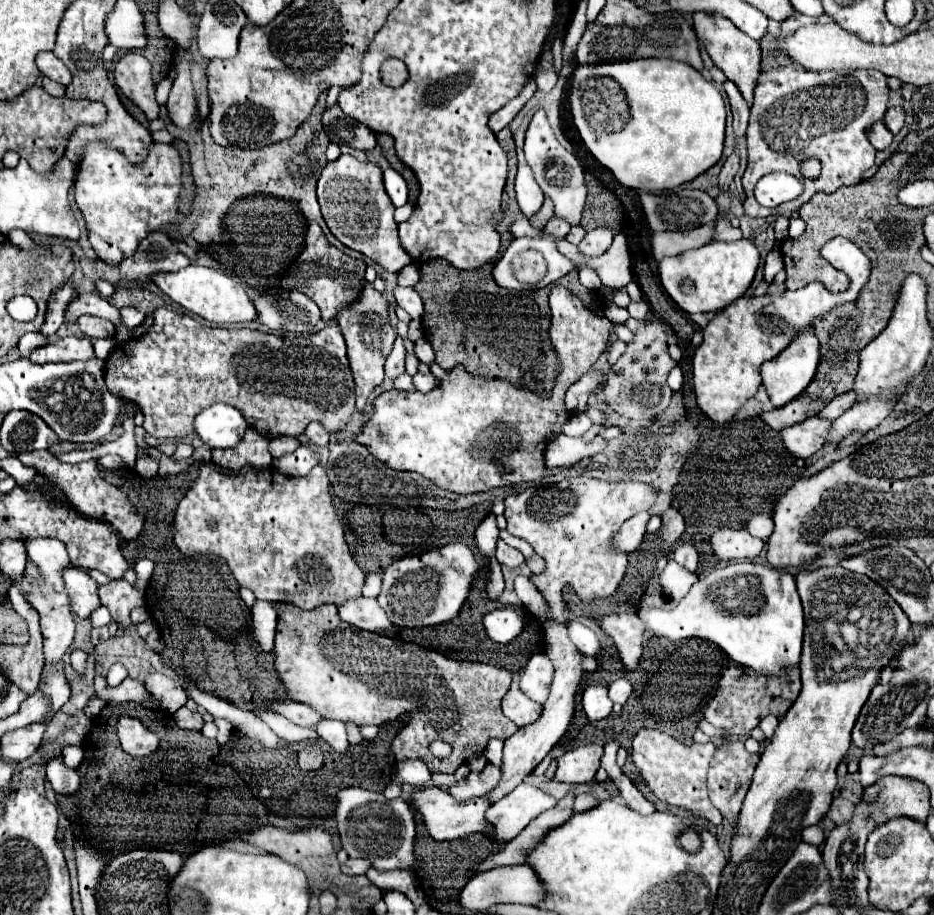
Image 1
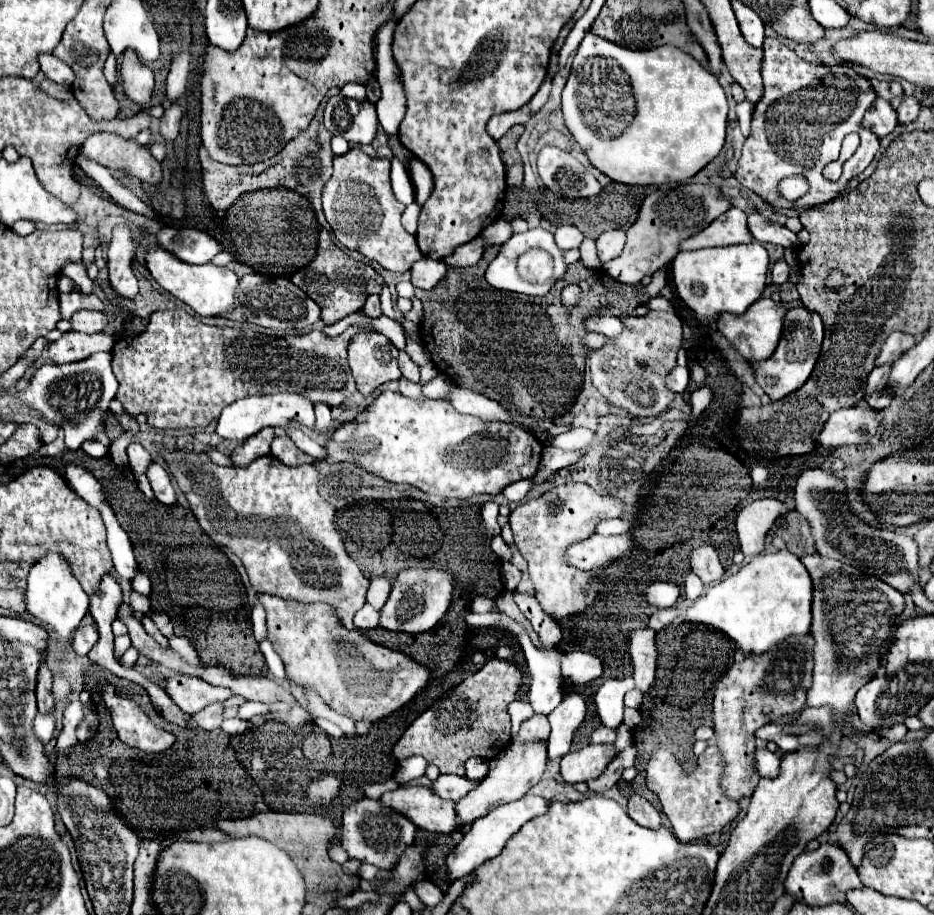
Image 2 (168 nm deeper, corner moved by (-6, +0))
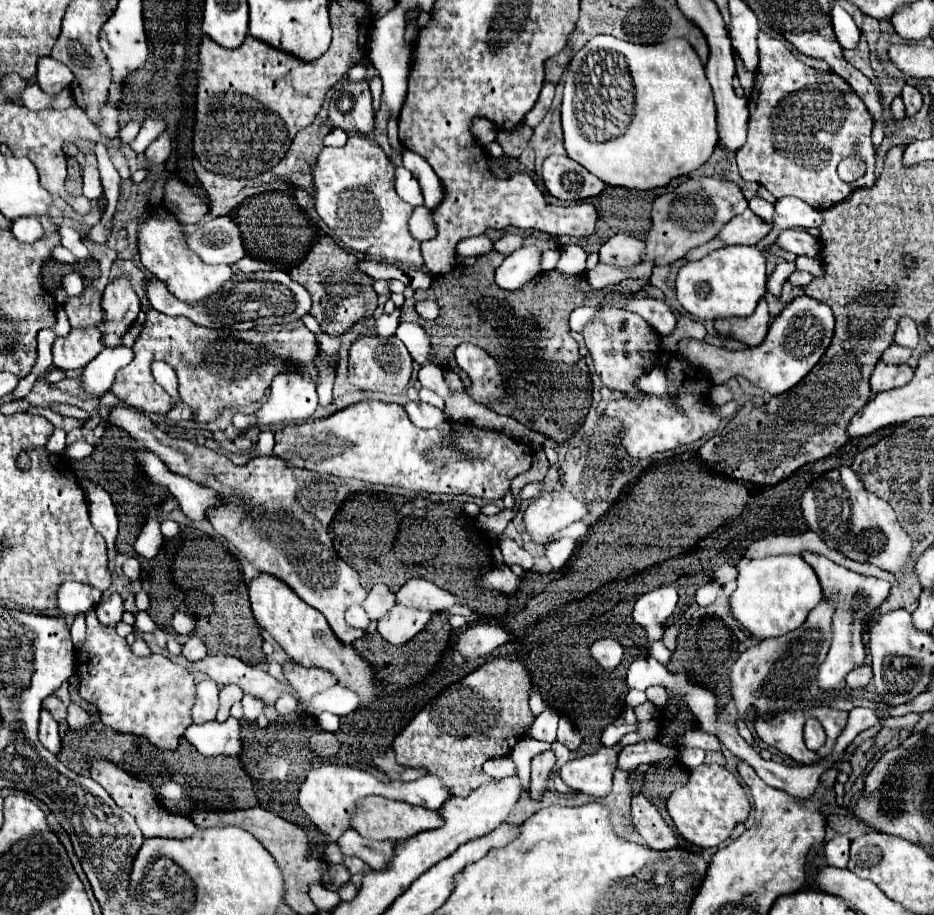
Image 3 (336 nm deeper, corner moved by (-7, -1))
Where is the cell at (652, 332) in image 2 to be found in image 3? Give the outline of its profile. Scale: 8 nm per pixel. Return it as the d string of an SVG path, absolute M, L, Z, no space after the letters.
M605 304L597 310L595 318L583 328L583 338L603 384L607 384L611 390L623 392L629 398L645 396L633 386L633 380L655 366L651 352L661 350L661 336L653 328L649 328L649 324L641 316Z

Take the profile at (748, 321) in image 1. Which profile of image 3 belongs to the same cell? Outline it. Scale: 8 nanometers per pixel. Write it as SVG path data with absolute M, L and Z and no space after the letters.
M765 298L759 300L755 312L747 318L721 318L715 320L717 334L731 336L747 346L759 346L770 327L770 315Z

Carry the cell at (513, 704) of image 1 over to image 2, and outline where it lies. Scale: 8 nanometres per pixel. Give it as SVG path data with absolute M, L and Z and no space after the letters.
M532 715L520 725L518 739L520 741L536 741L536 739L548 739L550 735L550 723L546 715Z

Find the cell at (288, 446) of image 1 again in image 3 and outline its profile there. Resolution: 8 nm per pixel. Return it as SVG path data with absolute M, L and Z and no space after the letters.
M363 400L335 414L275 432L275 456L291 466L357 478L407 490L469 494L485 500L503 498L511 480L531 468L531 448L499 432L479 430L469 422L445 420L433 430L413 426L399 404Z

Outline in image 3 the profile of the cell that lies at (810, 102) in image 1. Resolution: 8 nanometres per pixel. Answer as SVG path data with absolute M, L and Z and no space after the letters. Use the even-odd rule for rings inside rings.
M759 32L759 66L755 70L755 88L749 96L749 134L741 150L737 150L737 164L743 180L757 182L765 186L775 198L795 196L817 210L827 210L833 204L843 202L857 188L875 184L875 150L871 144L873 116L865 108L863 100L853 92L853 88L833 72L821 72L809 68L797 60L791 50L781 42L771 38L767 32ZM857 156L867 164L865 176L847 184L837 176L837 164L847 158Z

